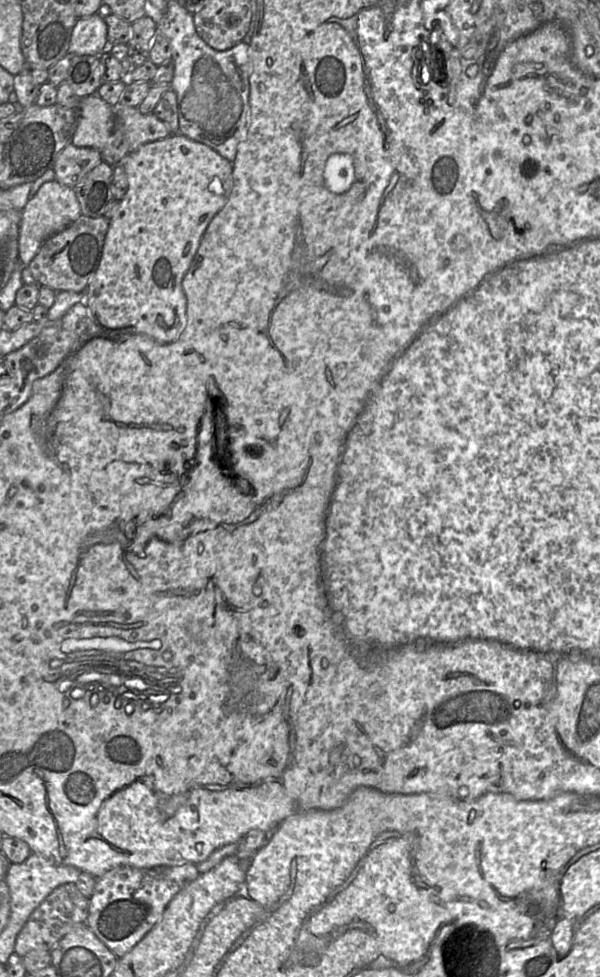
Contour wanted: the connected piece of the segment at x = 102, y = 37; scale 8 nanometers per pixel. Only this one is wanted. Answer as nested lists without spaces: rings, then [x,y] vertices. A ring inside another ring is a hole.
[[[102,14],[78,19],[71,34],[69,54],[99,56],[108,47],[107,24]]]

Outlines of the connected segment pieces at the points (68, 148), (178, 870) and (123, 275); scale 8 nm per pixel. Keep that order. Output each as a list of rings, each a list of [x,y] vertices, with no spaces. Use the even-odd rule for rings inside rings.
[[[69,143],[58,154],[53,165],[55,180],[71,188],[102,162],[101,152],[89,147],[76,147]]]
[[[191,863],[152,868],[116,867],[96,878],[86,924],[119,959],[156,925],[171,899],[199,875]]]
[[[178,133],[140,146],[137,150],[127,154],[119,164],[124,167],[127,175],[127,192],[110,219],[101,259],[84,292],[84,302],[106,333],[139,333],[159,343],[171,343],[178,338],[186,324],[187,301],[182,287],[183,278],[194,259],[208,225],[228,202],[233,189],[233,164],[211,147]]]

